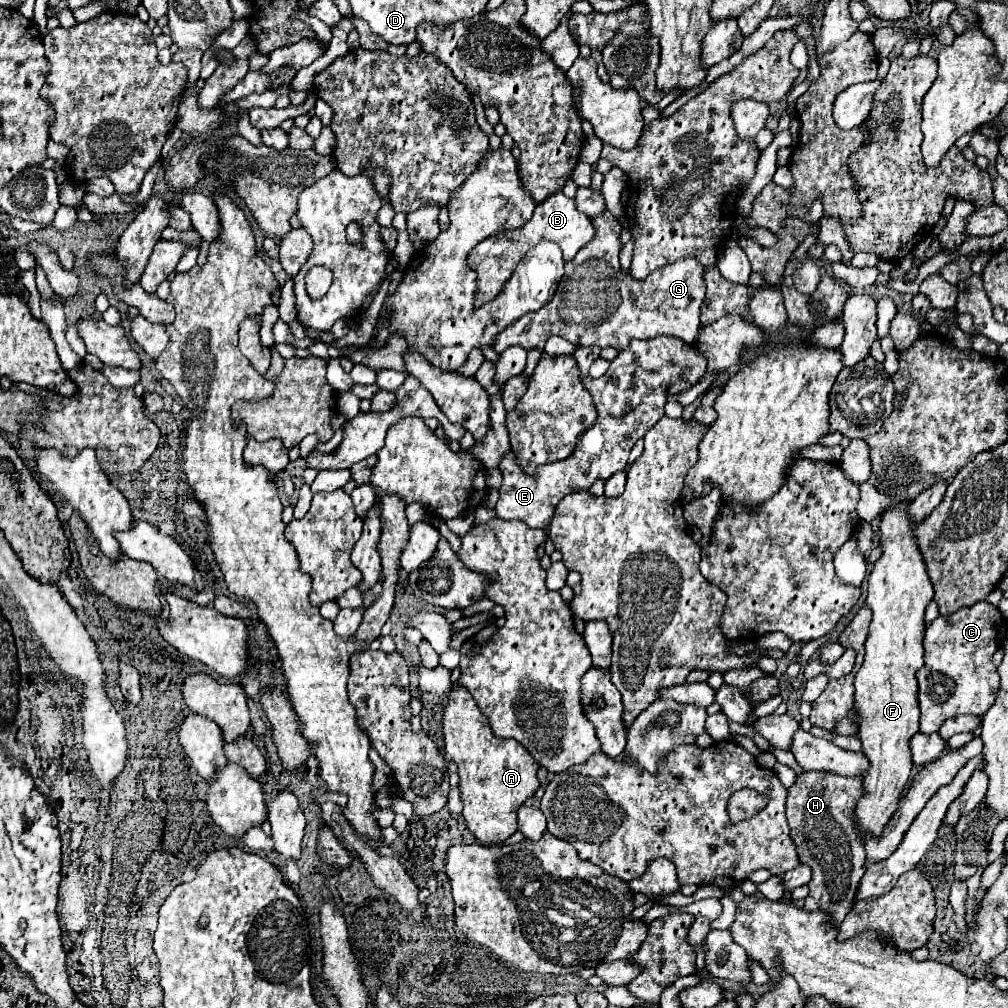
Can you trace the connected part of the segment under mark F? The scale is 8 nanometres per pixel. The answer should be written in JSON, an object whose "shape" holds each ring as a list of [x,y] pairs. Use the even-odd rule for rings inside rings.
{"shape":[[[902,501],[896,507],[888,507],[880,515],[880,525],[878,525],[878,535],[880,535],[880,547],[882,547],[882,557],[874,563],[874,569],[868,577],[868,597],[866,605],[872,609],[872,623],[870,623],[870,635],[866,639],[866,655],[864,655],[864,665],[856,673],[856,709],[862,715],[860,721],[860,741],[862,741],[862,751],[870,759],[870,769],[866,771],[864,779],[864,789],[866,797],[860,799],[856,807],[856,819],[860,821],[862,833],[870,831],[874,835],[882,833],[884,823],[892,817],[892,813],[898,807],[900,793],[910,777],[912,761],[910,761],[910,739],[918,731],[918,719],[920,719],[920,707],[918,707],[918,681],[916,681],[916,671],[924,665],[924,633],[926,633],[926,621],[924,621],[924,611],[928,603],[934,599],[934,585],[928,577],[924,557],[918,549],[916,541],[916,523],[910,513],[908,513],[910,501]]]}

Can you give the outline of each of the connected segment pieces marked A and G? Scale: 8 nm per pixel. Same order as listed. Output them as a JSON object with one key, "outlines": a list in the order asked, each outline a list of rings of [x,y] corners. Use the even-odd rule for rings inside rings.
{"outlines":[[[[458,681],[448,693],[442,727],[446,743],[444,753],[458,765],[458,789],[464,803],[462,815],[468,823],[468,829],[482,843],[504,841],[506,837],[518,831],[516,809],[540,787],[540,779],[536,775],[540,765],[516,739],[500,739],[492,733],[490,723],[476,705],[474,697]]],[[[604,211],[604,215],[592,217],[592,223],[596,227],[596,239],[586,243],[576,253],[576,257],[566,263],[566,273],[564,279],[560,279],[560,287],[556,289],[554,299],[548,301],[540,311],[532,311],[520,317],[516,323],[512,323],[512,327],[506,327],[506,331],[502,331],[494,343],[494,349],[498,353],[502,353],[510,345],[520,345],[524,349],[532,349],[532,347],[542,349],[550,335],[564,337],[576,347],[598,345],[602,349],[614,347],[616,351],[624,351],[632,339],[654,339],[660,335],[682,339],[688,345],[694,343],[700,329],[700,305],[704,299],[704,279],[702,279],[700,263],[696,263],[696,259],[682,259],[657,269],[644,281],[636,281],[630,273],[622,271],[618,261],[618,253],[622,247],[620,221],[610,211]]]]}

